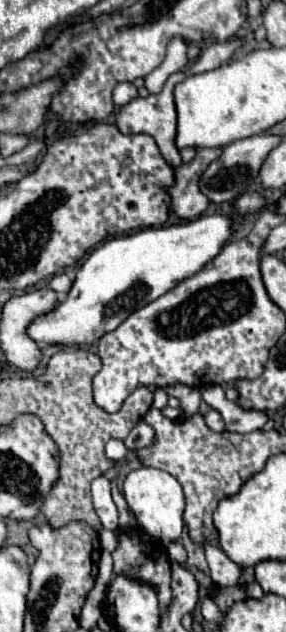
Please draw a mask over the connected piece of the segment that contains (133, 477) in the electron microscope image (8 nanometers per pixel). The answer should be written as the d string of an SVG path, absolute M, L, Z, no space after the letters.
M140 467L126 477L122 493L128 503L128 509L134 513L144 533L148 533L152 539L164 545L180 539L180 533L184 529L184 521L182 521L184 493L182 493L180 483L170 473L154 469L154 467Z

